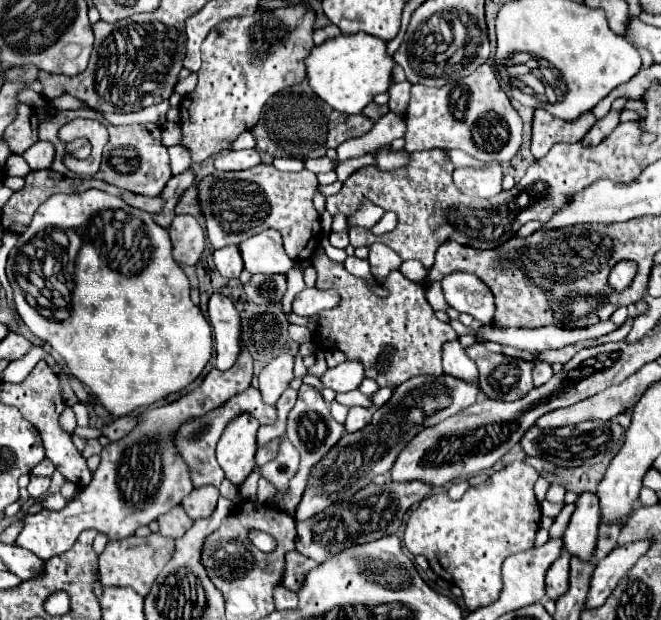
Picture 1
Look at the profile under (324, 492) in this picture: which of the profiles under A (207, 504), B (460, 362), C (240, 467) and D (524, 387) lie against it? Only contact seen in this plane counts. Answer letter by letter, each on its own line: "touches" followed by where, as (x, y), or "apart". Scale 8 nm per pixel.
A: apart
B: touches (459, 378)
C: apart
D: touches (479, 387)

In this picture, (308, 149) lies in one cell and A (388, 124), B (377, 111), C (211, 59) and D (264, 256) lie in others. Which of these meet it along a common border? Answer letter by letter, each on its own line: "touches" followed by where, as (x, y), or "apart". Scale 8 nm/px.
A: touches (356, 137)
B: touches (368, 117)
C: touches (270, 97)
D: apart

